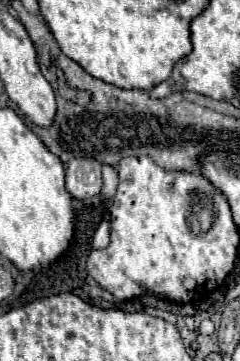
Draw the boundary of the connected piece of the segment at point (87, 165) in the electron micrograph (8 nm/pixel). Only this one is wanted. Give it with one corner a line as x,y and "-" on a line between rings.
70,159
66,165
66,189
74,199
88,199
102,191
100,163
96,159

